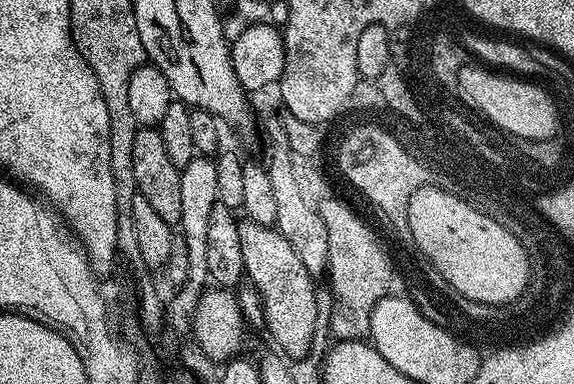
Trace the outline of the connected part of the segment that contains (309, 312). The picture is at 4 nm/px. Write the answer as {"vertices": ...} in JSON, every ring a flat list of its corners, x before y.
{"vertices":[[240,222,238,240,242,240,242,256,244,257,244,272,251,289,260,295,260,306,264,309,263,329,268,329,272,342,277,346,279,353,285,359,305,359,311,352,311,338,314,336,315,317,318,316,318,304,316,303,317,285,313,285,314,276,302,264,298,252,290,248,280,231,272,226,263,226,261,222]]}

